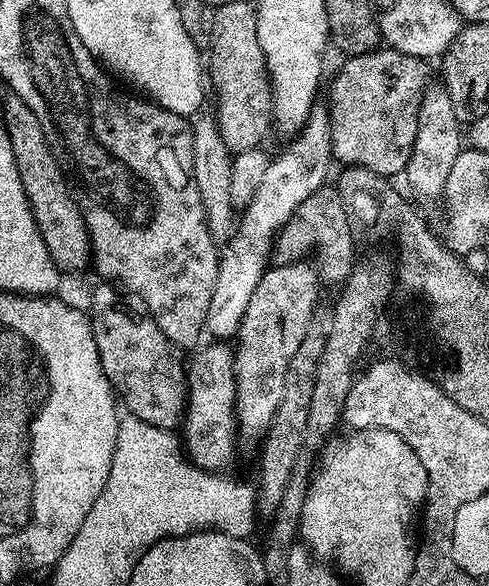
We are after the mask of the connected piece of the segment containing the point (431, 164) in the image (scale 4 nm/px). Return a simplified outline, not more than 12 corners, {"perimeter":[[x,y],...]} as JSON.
{"perimeter":[[428,86],[405,172],[438,200],[461,150],[447,88]]}

